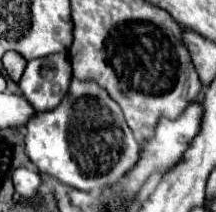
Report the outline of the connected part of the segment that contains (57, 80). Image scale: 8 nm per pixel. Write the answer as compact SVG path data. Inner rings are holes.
M54 53L42 59L28 61L20 79L20 91L34 111L50 111L68 93L72 77L70 59L66 53Z

